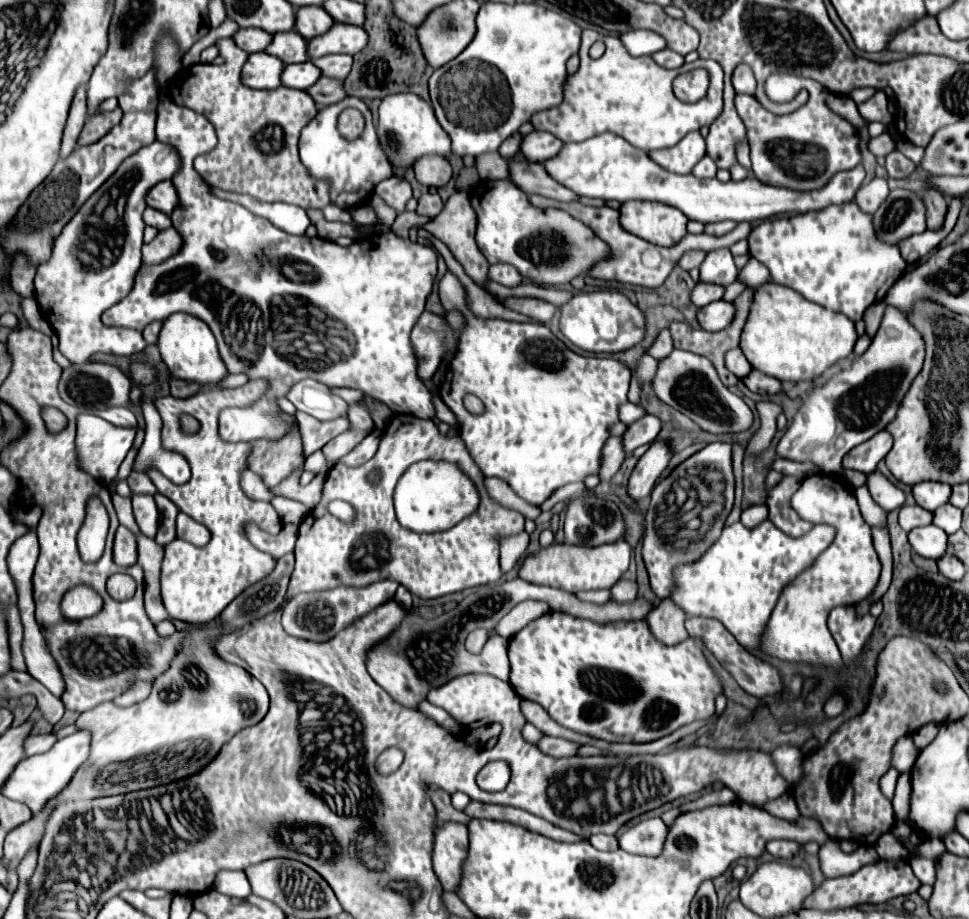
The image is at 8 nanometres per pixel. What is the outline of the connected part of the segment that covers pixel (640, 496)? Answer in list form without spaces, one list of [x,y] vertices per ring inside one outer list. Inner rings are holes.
[[[658,442],[658,444],[652,444],[650,450],[638,460],[628,480],[628,496],[634,502],[640,502],[650,496],[658,476],[664,472],[670,458],[672,458],[670,448],[664,442]]]

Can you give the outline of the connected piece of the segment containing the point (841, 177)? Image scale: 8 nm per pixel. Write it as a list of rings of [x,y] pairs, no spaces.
[[[604,132],[594,138],[588,138],[578,144],[564,144],[562,150],[544,162],[546,172],[560,184],[564,184],[568,190],[572,190],[578,196],[588,198],[602,198],[602,200],[650,200],[650,202],[662,202],[668,206],[678,208],[688,220],[698,220],[702,224],[708,222],[722,222],[722,220],[734,220],[734,222],[752,222],[752,220],[764,220],[776,214],[784,212],[808,212],[808,210],[822,210],[830,204],[844,204],[852,202],[854,194],[858,192],[862,180],[864,180],[864,168],[858,164],[856,168],[848,172],[838,172],[824,188],[812,190],[812,192],[794,192],[788,188],[776,188],[766,186],[756,178],[746,178],[740,182],[720,182],[718,178],[706,178],[700,180],[694,174],[672,174],[664,168],[660,168],[656,162],[650,160],[650,156],[628,144],[624,138]]]

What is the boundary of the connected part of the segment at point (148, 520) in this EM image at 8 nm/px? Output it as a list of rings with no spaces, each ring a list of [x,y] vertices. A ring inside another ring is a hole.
[[[134,494],[132,496],[132,506],[134,506],[134,518],[140,530],[146,536],[156,536],[158,528],[158,508],[154,504],[154,498],[148,494]]]

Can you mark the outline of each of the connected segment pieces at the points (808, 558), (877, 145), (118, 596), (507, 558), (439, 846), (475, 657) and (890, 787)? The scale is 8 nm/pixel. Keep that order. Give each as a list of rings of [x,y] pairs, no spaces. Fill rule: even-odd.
[[[792,476],[782,478],[774,488],[768,490],[766,506],[770,514],[766,522],[754,530],[744,528],[740,522],[726,526],[716,544],[696,564],[680,566],[674,572],[676,590],[672,600],[680,604],[688,616],[718,618],[738,640],[738,644],[748,650],[760,650],[760,636],[766,632],[766,624],[776,606],[780,590],[796,574],[810,566],[812,560],[824,552],[836,536],[832,526],[812,528],[812,524],[800,520],[794,508],[788,506],[786,495],[793,495],[799,486],[800,481]]]
[[[884,132],[884,134],[878,136],[878,138],[870,138],[868,150],[870,150],[874,156],[888,156],[888,154],[894,150],[894,140]]]
[[[114,574],[114,576],[108,578],[106,590],[108,590],[108,594],[110,594],[114,600],[124,602],[124,600],[130,600],[130,598],[134,596],[136,584],[134,584],[134,580],[132,580],[128,574]]]
[[[522,530],[518,534],[510,534],[506,538],[498,538],[498,544],[500,544],[500,568],[502,568],[502,572],[508,572],[526,554],[528,532]]]
[[[444,822],[434,830],[432,868],[444,890],[454,892],[460,868],[468,850],[468,828],[458,822]]]
[[[406,612],[406,618],[402,620],[400,628],[394,630],[392,636],[388,636],[388,640],[382,640],[368,650],[366,666],[370,676],[386,692],[396,702],[408,708],[416,708],[418,702],[426,698],[430,688],[438,688],[454,676],[480,672],[508,682],[510,666],[504,664],[504,654],[470,654],[464,648],[464,640],[466,636],[464,632],[460,632],[460,624],[456,624],[452,616],[442,614],[432,620],[420,620],[420,616],[414,616],[414,612]]]
[[[890,768],[890,770],[880,778],[880,790],[882,790],[882,794],[884,794],[888,800],[894,798],[896,778],[898,778],[898,770],[894,770],[894,768]]]

